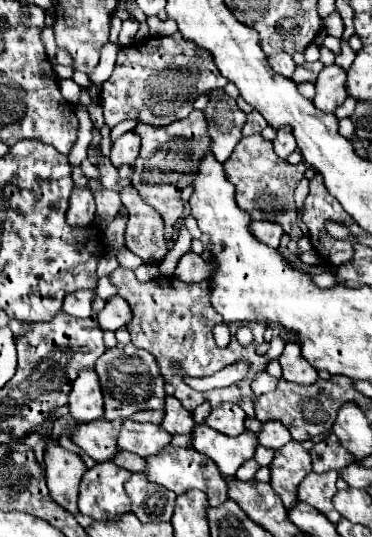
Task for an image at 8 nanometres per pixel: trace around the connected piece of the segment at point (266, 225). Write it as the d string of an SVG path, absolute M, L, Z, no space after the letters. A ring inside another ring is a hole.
M258 220L258 222L250 222L250 232L254 234L254 238L258 238L258 242L270 246L270 248L278 248L278 242L280 242L280 236L284 234L282 228L274 222L264 222L264 220Z

